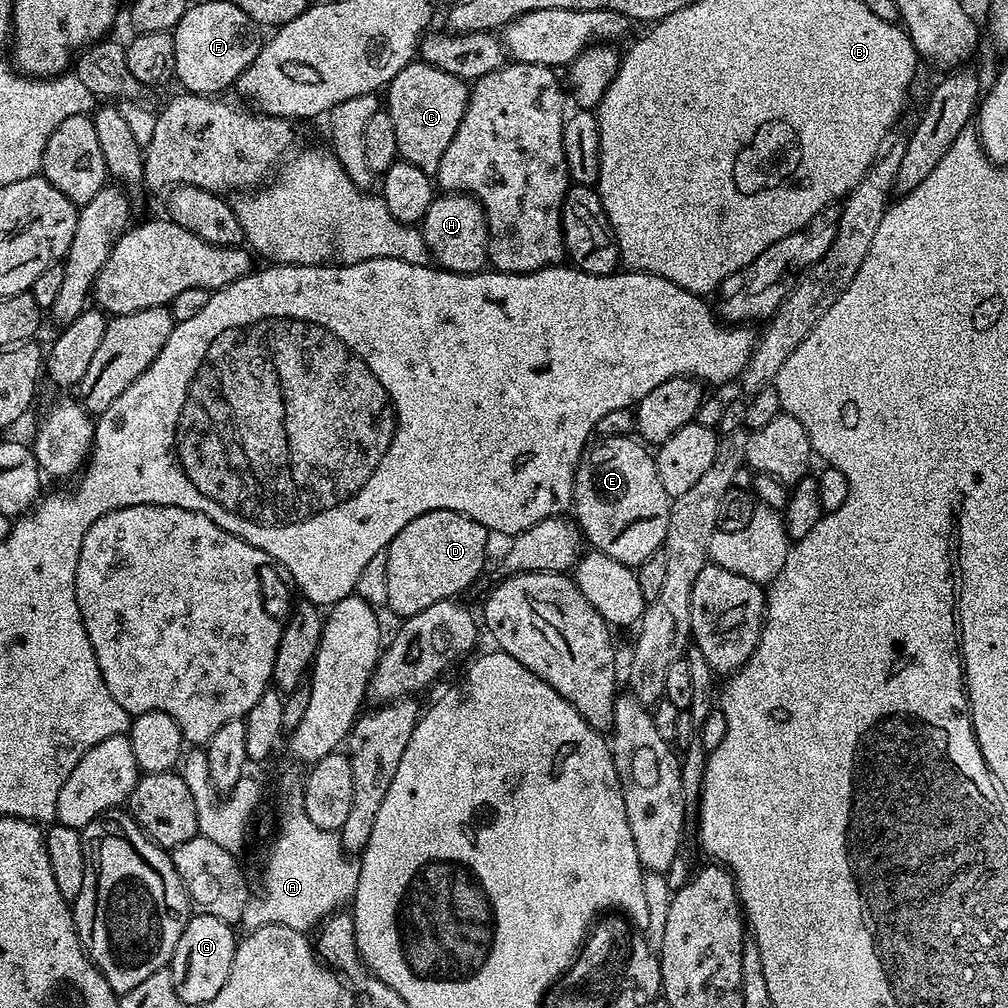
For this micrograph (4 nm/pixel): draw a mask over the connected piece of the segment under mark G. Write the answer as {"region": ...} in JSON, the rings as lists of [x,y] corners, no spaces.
{"region":[[[199,914],[189,915],[182,938],[178,938],[178,946],[174,946],[170,965],[174,990],[178,990],[178,998],[184,1005],[198,1006],[202,1002],[210,1002],[210,998],[214,998],[214,994],[226,986],[238,943],[238,936],[232,932],[235,932],[233,925],[225,920]]]}

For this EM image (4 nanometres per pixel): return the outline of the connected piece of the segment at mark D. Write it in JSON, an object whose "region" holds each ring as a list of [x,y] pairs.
{"region":[[[430,510],[426,514],[422,514],[418,518],[414,518],[414,522],[406,522],[406,526],[402,526],[402,530],[398,530],[398,534],[388,543],[386,558],[386,598],[388,599],[387,611],[397,612],[400,618],[407,618],[418,614],[422,610],[426,610],[426,606],[434,606],[443,600],[450,600],[459,597],[459,592],[464,592],[476,579],[480,576],[480,571],[484,568],[484,551],[488,548],[488,539],[490,533],[487,528],[483,528],[478,522],[474,522],[474,518],[466,518],[466,514],[455,512],[454,510]]]}

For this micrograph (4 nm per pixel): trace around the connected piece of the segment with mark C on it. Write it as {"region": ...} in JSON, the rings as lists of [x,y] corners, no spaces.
{"region":[[[413,62],[398,70],[398,74],[394,74],[386,89],[386,111],[390,114],[390,122],[394,122],[394,138],[398,138],[399,159],[410,162],[410,166],[418,166],[422,174],[435,177],[438,166],[442,166],[442,154],[446,154],[446,146],[450,146],[450,138],[454,138],[458,122],[462,122],[462,114],[466,114],[469,91],[469,85],[465,81],[454,78],[454,74],[446,74],[446,70],[438,70],[438,66]]]}

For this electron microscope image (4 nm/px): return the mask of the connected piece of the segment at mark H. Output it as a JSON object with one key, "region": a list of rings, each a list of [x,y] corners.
{"region":[[[444,192],[433,195],[430,210],[418,225],[426,238],[429,257],[443,271],[469,276],[485,271],[488,264],[488,223],[484,207],[466,192]]]}

